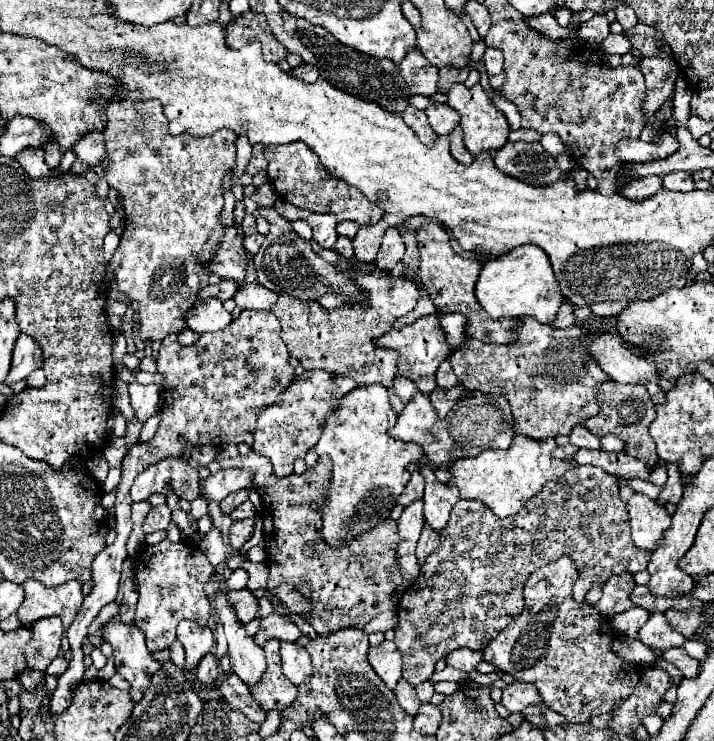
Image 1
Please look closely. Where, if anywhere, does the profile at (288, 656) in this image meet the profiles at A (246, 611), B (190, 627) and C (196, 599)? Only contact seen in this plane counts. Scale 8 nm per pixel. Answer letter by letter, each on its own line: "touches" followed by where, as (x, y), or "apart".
A: apart
B: apart
C: apart

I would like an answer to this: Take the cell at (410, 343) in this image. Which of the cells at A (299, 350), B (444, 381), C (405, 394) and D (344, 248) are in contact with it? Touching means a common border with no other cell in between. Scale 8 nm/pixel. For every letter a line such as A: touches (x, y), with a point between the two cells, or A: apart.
A: touches (397, 357)
B: touches (436, 372)
C: touches (410, 379)
D: apart

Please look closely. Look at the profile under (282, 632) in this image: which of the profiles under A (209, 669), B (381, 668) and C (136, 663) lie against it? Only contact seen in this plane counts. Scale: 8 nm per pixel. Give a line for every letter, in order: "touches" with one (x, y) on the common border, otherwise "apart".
A: apart
B: apart
C: apart

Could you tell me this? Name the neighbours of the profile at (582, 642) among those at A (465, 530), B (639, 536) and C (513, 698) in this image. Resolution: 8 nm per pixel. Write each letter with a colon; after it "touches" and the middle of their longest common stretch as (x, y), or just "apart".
A: touches (523, 591)
B: apart
C: touches (535, 688)

